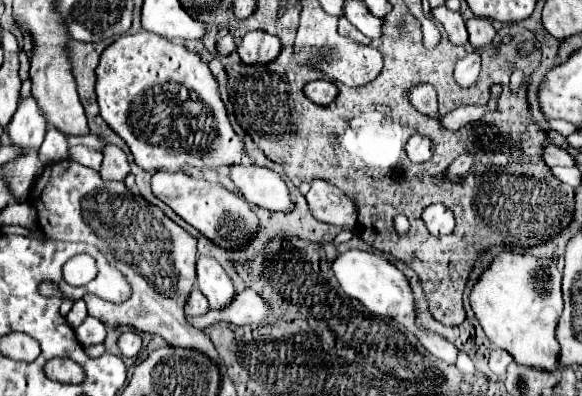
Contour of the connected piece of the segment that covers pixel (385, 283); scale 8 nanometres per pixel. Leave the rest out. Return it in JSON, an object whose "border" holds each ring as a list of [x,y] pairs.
{"border":[[[349,250],[343,252],[335,258],[333,262],[333,272],[341,284],[341,288],[345,290],[345,294],[349,294],[351,298],[359,300],[371,314],[375,316],[383,316],[383,318],[393,318],[395,322],[399,322],[401,326],[405,326],[411,334],[415,334],[419,338],[419,342],[439,360],[445,360],[447,364],[455,364],[457,360],[457,346],[447,342],[443,336],[421,328],[415,322],[417,316],[417,306],[415,306],[415,298],[413,298],[413,290],[411,284],[407,280],[407,276],[397,270],[391,262],[387,262],[387,258],[379,256],[379,254],[371,254],[371,252],[363,252],[363,250]]]}

